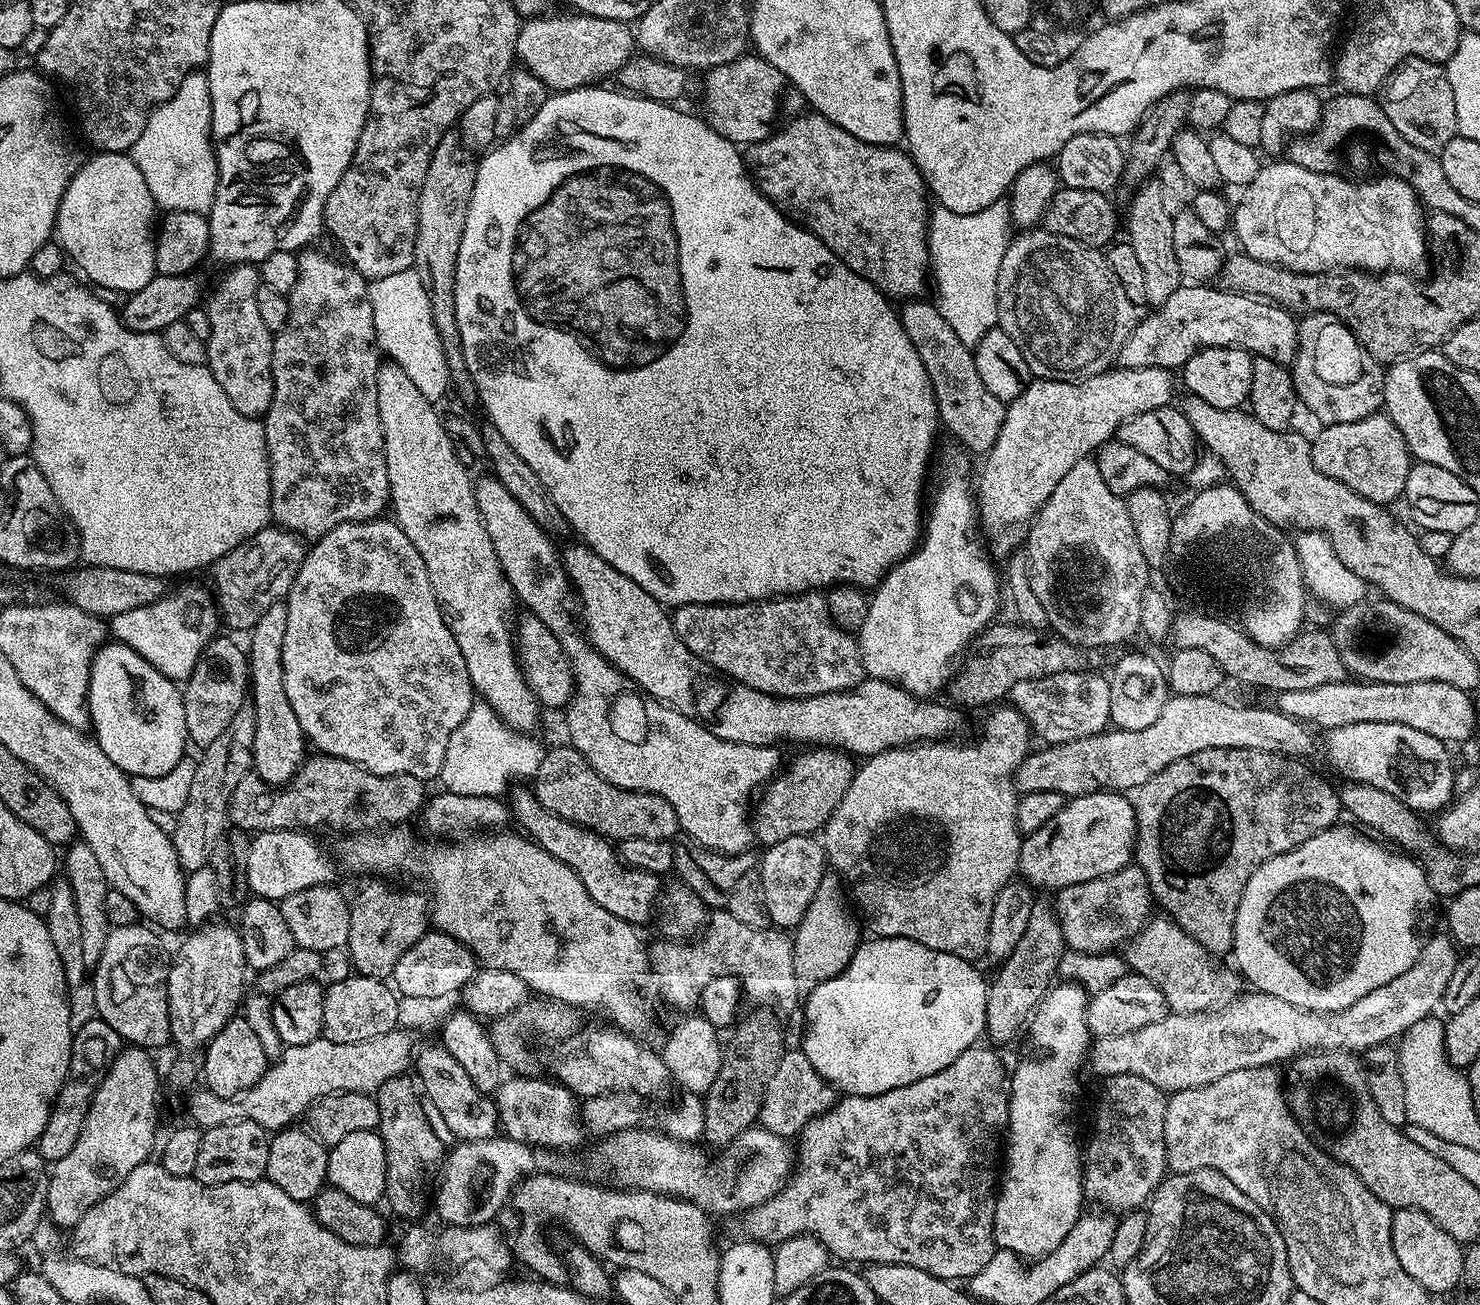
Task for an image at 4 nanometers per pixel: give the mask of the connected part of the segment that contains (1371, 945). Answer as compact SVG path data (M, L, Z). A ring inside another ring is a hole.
M1333 826L1314 834L1306 842L1302 842L1294 850L1278 854L1266 862L1262 862L1250 874L1250 882L1246 882L1246 890L1238 902L1238 914L1234 922L1234 942L1231 955L1236 956L1235 967L1245 981L1248 980L1253 989L1266 994L1274 994L1274 998L1282 998L1282 1002L1290 1002L1299 1008L1311 1012L1341 1012L1348 1006L1354 1006L1358 998L1366 998L1370 990L1378 990L1378 986L1386 986L1386 982L1394 982L1398 974L1406 974L1414 962L1418 962L1418 954L1422 954L1422 946L1428 937L1433 935L1436 924L1436 903L1438 897L1428 881L1423 863L1417 862L1411 855L1401 854L1391 847L1383 848L1348 828Z

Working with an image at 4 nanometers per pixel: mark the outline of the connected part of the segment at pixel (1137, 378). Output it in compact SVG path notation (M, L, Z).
M1113 366L1097 376L1085 380L1033 379L1031 384L1005 407L1004 421L998 430L998 442L983 457L980 481L975 481L974 495L978 513L978 528L993 557L1008 556L1028 538L1032 523L1042 506L1054 494L1054 486L1066 478L1066 473L1077 462L1089 459L1103 444L1119 433L1130 418L1146 414L1146 410L1169 407L1172 400L1172 376L1167 368L1122 368Z

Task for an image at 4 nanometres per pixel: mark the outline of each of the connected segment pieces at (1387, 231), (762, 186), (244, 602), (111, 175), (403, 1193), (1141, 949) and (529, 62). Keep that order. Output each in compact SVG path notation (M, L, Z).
M1291 162L1265 163L1254 174L1250 183L1243 185L1240 201L1232 210L1231 231L1241 244L1243 255L1262 262L1281 264L1295 272L1335 272L1359 270L1362 272L1419 273L1426 260L1426 212L1416 197L1416 191L1403 178L1384 180L1376 188L1376 201L1368 204L1364 212L1360 200L1352 193L1352 184L1336 172L1306 170Z
M815 110L805 111L787 123L781 132L773 131L764 140L747 145L743 158L753 184L779 212L814 233L850 270L866 278L885 296L900 302L923 297L924 287L930 284L930 196L912 157L900 146L861 142Z
M269 526L258 530L258 534L218 558L210 568L210 588L214 593L219 619L223 623L225 620L233 628L233 633L251 633L258 618L262 618L270 606L281 603L287 597L304 561L305 551L306 541L303 536L287 532L279 526Z
M102 152L93 157L93 160L85 159L81 163L70 186L66 186L66 194L62 194L54 236L63 248L65 257L71 263L73 260L84 271L85 281L91 282L97 289L109 288L112 292L131 294L142 290L142 286L146 286L146 282L150 282L152 277L157 275L158 209L150 194L150 186L146 186L146 178L142 178L142 170L138 170L131 155L122 152Z
M411 1075L395 1076L390 1082L382 1082L374 1095L380 1115L378 1131L386 1146L386 1204L400 1216L416 1216L420 1212L420 1183L432 1167L435 1169L443 1161L446 1144L431 1129L423 1112L417 1081Z
M1164 914L1159 915L1153 915L1148 923L1131 940L1127 941L1129 964L1127 967L1142 978L1150 978L1150 982L1154 982L1158 990L1162 990L1162 998L1166 998L1169 1013L1185 1016L1199 1012L1214 1012L1217 1008L1224 1008L1241 995L1241 977L1231 967L1228 969L1226 965L1219 964L1216 961L1219 959L1213 953L1206 951L1197 940L1190 938L1190 934L1186 934L1186 930L1182 930L1182 926L1178 926L1175 920Z
M563 10L553 16L537 14L525 19L516 34L515 55L520 55L519 63L528 68L534 78L541 80L553 93L569 92L575 88L587 88L597 82L604 82L607 76L615 77L626 66L637 47L633 29L625 21L586 16L583 12Z

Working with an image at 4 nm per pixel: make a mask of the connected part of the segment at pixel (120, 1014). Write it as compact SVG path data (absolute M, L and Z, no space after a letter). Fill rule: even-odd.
M144 922L109 927L102 958L98 958L96 967L90 972L95 1015L106 1021L120 1035L121 1041L149 1050L168 1044L171 1036L167 1006L169 965L155 934Z

